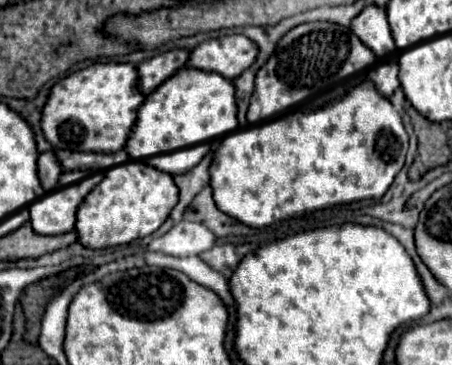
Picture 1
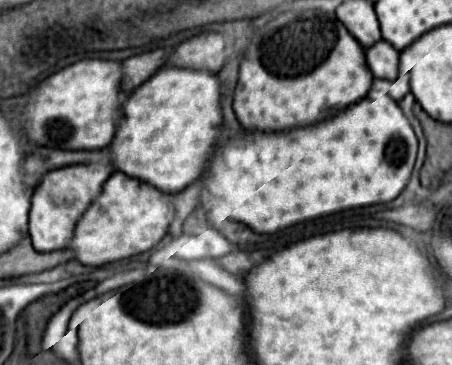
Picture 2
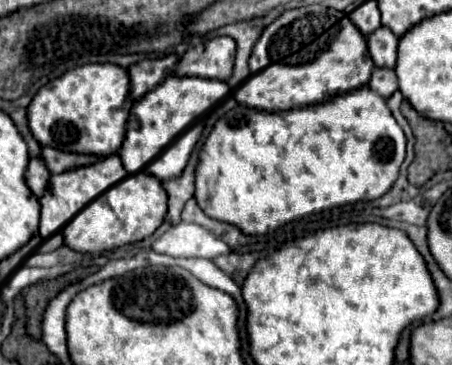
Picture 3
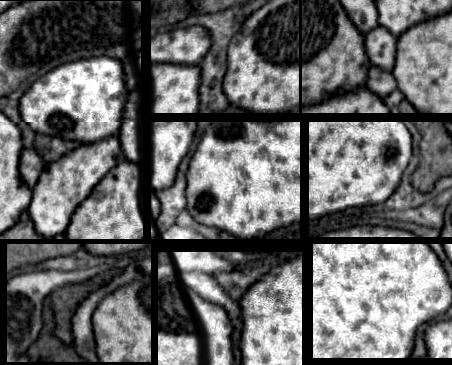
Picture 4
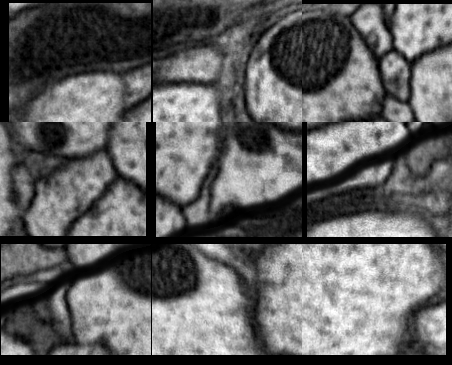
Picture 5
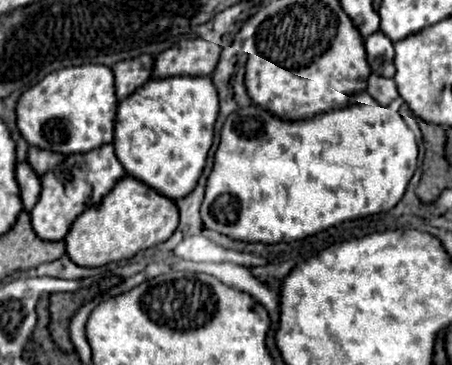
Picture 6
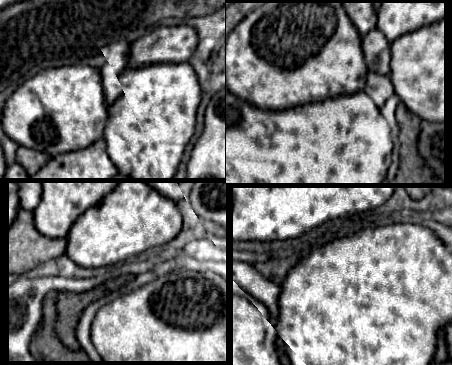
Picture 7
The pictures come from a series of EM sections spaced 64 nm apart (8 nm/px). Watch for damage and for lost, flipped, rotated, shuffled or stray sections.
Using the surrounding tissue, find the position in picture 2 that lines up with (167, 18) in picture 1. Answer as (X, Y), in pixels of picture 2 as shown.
(156, 14)

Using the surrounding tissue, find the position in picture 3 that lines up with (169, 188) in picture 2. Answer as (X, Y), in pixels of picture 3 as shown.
(168, 173)

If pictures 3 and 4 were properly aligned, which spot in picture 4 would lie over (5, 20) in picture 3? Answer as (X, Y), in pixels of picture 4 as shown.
(0, 15)

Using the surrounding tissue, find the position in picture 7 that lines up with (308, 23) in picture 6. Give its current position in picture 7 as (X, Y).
(304, 22)

